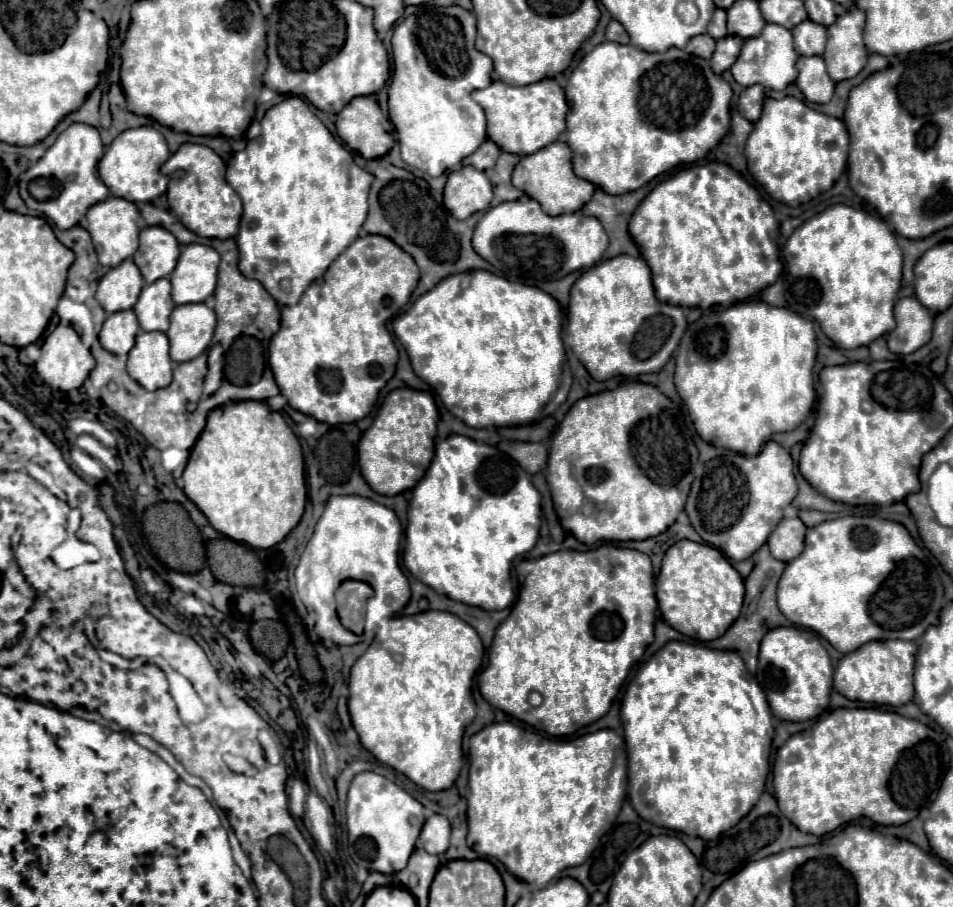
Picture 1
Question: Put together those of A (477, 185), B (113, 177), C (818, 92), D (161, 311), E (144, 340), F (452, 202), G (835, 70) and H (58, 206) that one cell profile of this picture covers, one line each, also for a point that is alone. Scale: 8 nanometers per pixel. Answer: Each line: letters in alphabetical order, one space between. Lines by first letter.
A F
B
C
D
E
G
H

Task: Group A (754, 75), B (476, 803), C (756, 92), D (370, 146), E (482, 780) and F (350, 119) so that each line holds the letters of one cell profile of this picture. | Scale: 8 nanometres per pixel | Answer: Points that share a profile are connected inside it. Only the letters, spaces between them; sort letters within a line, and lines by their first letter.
A
B E
C
D F

